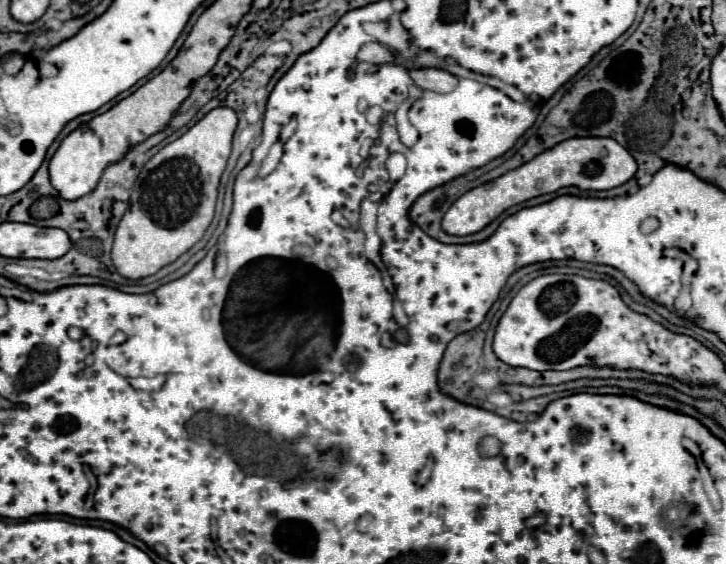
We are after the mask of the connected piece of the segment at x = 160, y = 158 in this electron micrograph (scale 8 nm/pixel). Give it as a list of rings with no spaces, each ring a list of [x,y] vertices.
[[[211,109],[211,113],[207,113],[201,121],[197,121],[185,135],[159,149],[149,159],[149,163],[145,163],[131,191],[131,205],[123,215],[123,221],[119,223],[119,229],[115,231],[115,239],[113,239],[111,259],[119,275],[127,279],[141,279],[153,275],[161,267],[181,257],[203,237],[205,229],[213,221],[217,187],[231,153],[231,139],[235,127],[237,127],[237,113],[233,109]]]

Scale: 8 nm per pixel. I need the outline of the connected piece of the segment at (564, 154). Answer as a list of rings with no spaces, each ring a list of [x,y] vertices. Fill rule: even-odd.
[[[573,137],[561,141],[559,145],[539,153],[539,157],[531,159],[527,165],[513,169],[491,183],[479,185],[465,195],[461,195],[445,213],[443,229],[451,235],[471,235],[487,227],[493,219],[497,219],[505,209],[519,205],[537,195],[553,193],[561,187],[575,185],[585,191],[605,191],[629,181],[637,171],[635,159],[629,155],[625,147],[621,147],[611,137]]]

